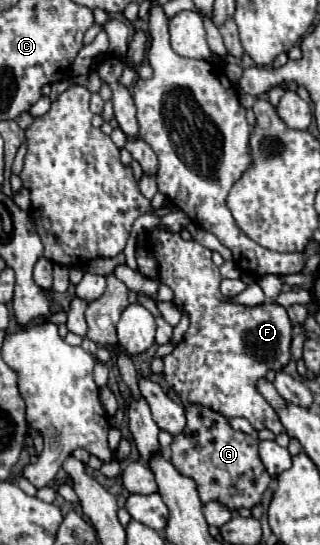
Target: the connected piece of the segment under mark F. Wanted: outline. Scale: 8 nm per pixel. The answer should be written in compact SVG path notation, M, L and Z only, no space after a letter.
M149 231L147 249L159 261L159 281L173 289L175 307L187 313L191 325L177 349L163 357L163 375L183 403L205 405L225 417L245 417L257 431L271 429L283 433L283 425L271 405L257 393L255 381L267 375L269 367L283 367L291 353L291 321L277 303L257 307L233 305L221 295L219 267L211 261L211 251L195 241L181 239L179 233Z

